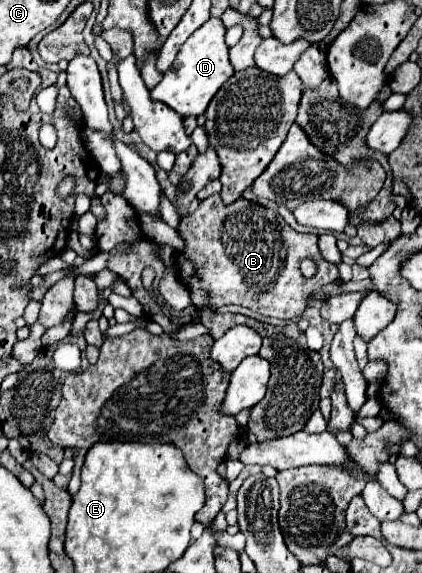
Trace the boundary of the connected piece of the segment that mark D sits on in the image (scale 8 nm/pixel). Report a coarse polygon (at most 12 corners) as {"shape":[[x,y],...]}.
{"shape":[[221,18],[181,46],[151,90],[183,118],[205,114],[235,74]]}

